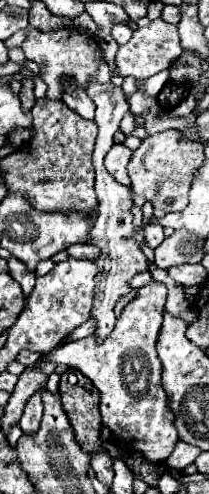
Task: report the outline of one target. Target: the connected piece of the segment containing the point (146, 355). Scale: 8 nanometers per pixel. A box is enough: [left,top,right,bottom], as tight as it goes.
[46,281,178,463]

